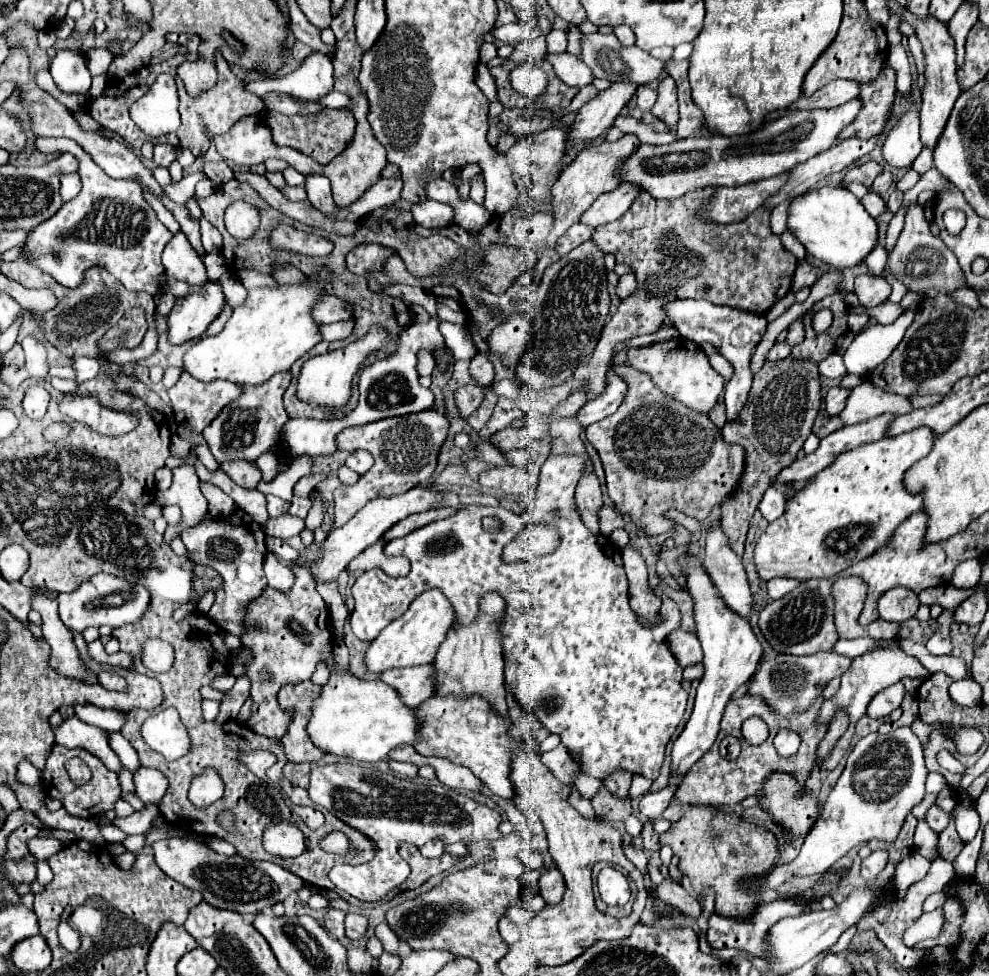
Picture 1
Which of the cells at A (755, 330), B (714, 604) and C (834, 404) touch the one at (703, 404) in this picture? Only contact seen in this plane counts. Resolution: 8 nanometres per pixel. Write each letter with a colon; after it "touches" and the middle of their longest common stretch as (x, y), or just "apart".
A: touches (685, 338)
B: apart
C: apart

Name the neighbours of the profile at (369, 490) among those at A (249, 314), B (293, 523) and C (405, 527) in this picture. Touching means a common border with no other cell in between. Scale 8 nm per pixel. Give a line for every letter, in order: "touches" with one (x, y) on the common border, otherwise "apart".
A: apart
B: apart
C: apart

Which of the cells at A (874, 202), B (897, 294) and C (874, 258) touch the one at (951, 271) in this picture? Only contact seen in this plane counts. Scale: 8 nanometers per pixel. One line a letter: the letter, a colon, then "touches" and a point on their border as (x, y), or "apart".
A: apart
B: touches (898, 279)
C: touches (886, 263)

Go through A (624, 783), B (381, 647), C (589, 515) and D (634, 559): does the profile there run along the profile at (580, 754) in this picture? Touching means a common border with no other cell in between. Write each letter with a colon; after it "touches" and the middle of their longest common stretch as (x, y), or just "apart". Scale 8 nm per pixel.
A: touches (619, 771)
B: touches (412, 601)
C: touches (578, 509)
D: touches (628, 597)

